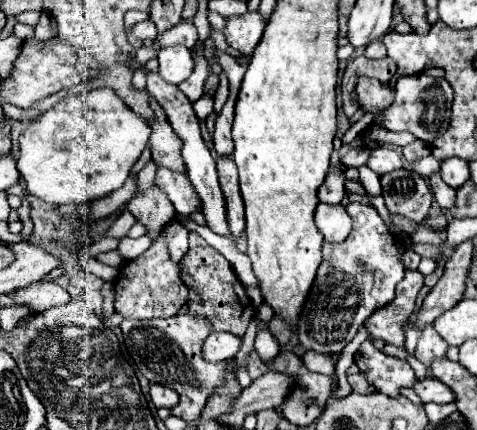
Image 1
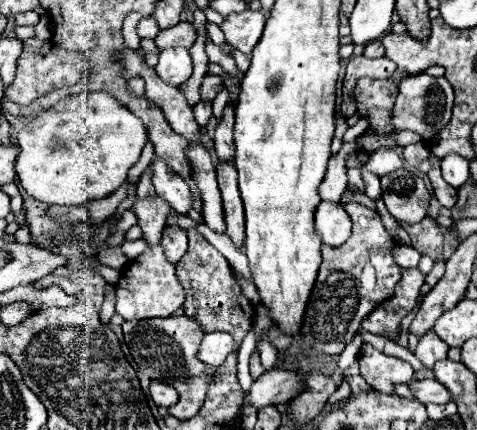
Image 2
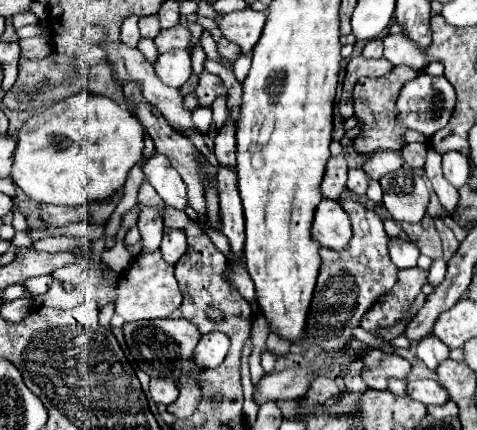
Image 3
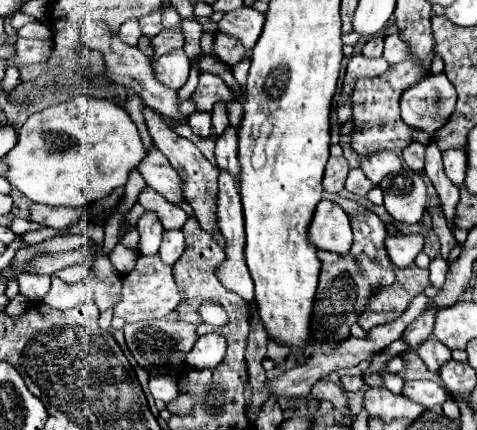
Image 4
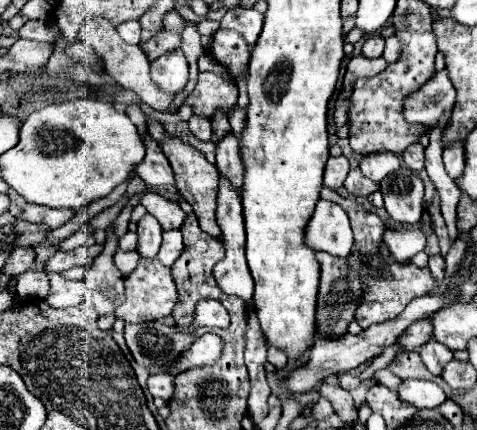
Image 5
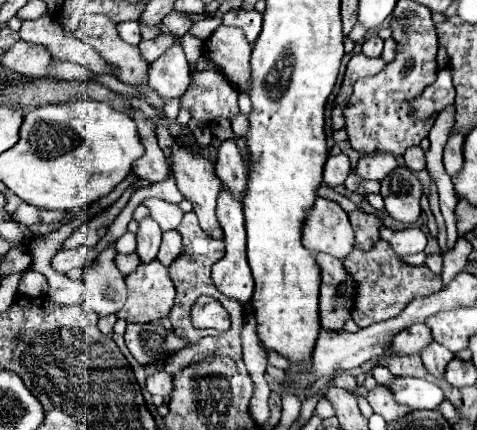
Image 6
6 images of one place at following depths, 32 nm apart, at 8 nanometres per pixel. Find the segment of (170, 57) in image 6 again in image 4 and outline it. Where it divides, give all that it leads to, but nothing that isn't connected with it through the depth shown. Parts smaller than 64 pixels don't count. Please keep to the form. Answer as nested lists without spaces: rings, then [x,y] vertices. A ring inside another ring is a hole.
[[[172,50],[172,52],[162,54],[160,58],[152,60],[152,70],[154,70],[154,78],[162,86],[178,92],[188,80],[190,60],[186,58],[184,50]]]

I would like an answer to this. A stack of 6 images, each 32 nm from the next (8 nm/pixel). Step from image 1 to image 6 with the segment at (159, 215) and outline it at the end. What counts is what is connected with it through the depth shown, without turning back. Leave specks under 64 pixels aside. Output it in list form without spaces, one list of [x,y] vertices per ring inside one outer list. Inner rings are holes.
[[[144,218],[140,222],[140,228],[136,232],[136,240],[138,240],[136,254],[140,262],[152,262],[156,258],[160,248],[160,236],[162,236],[160,226],[152,218]]]

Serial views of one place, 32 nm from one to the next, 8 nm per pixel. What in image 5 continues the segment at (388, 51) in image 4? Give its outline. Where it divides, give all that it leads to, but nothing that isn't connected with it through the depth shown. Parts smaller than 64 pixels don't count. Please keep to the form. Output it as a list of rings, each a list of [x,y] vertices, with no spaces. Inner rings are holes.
[[[396,36],[386,38],[386,48],[384,48],[382,58],[386,62],[396,62],[400,58],[400,40],[396,40]]]

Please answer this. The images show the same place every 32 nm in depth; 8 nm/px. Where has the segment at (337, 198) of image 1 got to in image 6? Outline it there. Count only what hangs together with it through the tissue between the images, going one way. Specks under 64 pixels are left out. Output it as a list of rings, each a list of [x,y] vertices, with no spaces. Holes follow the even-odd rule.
[[[338,154],[338,156],[329,156],[324,164],[324,182],[332,188],[338,188],[344,184],[344,180],[350,174],[350,160],[346,154]]]

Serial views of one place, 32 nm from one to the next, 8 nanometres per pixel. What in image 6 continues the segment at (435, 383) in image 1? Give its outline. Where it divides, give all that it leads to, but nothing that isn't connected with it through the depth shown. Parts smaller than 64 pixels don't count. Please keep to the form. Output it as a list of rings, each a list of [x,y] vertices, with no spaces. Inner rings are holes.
[[[394,378],[386,388],[394,394],[394,400],[398,404],[408,406],[412,410],[420,410],[420,408],[434,410],[444,400],[442,390],[428,380]]]

